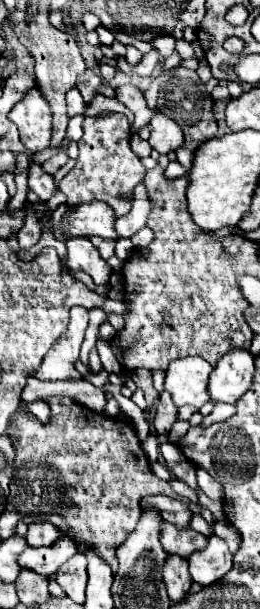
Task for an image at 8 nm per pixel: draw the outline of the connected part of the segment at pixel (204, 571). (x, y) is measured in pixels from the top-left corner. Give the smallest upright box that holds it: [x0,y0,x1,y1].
[190,537,232,587]

